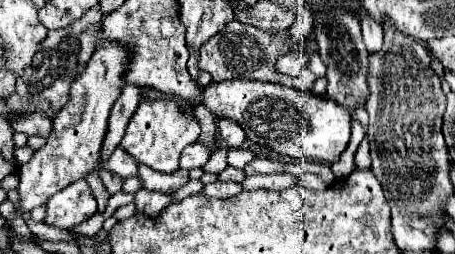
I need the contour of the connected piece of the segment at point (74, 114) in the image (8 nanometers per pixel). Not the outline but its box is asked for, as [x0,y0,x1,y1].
[16,42,130,214]

